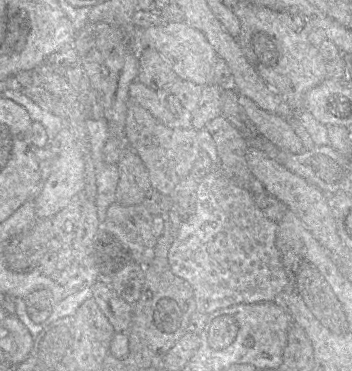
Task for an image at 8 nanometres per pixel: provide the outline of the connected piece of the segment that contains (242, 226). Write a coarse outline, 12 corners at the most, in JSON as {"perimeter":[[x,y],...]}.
{"perimeter":[[221,168],[168,251],[196,311],[274,301],[277,223]]}

